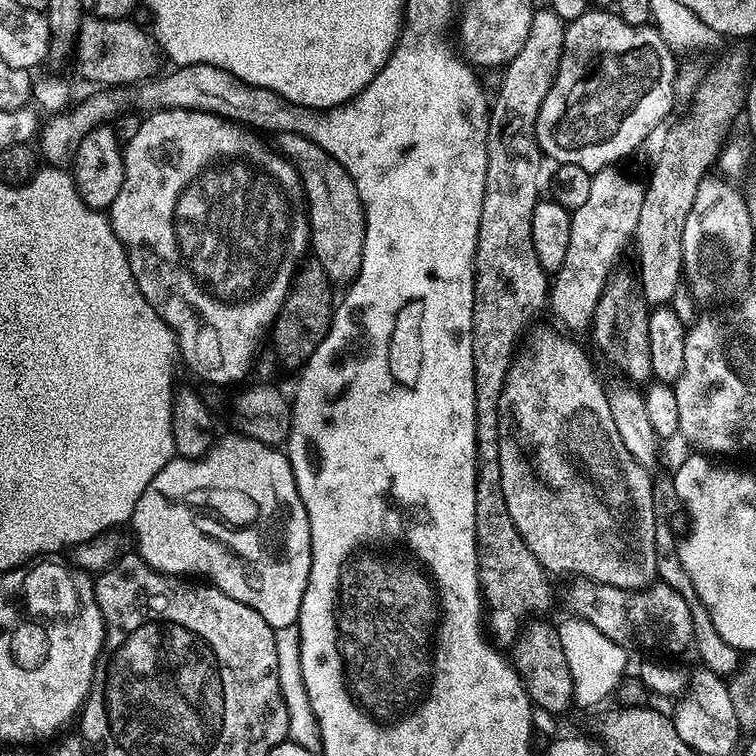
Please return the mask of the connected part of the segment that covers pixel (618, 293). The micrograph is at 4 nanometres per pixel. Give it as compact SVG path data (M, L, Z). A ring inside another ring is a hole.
M613 275L604 288L602 298L594 310L590 325L592 340L600 356L616 372L628 380L640 384L653 379L650 360L650 330L648 329L649 307L638 291L638 284L631 276Z

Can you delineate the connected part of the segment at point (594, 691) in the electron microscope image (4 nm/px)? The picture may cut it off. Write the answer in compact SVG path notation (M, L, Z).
M571 618L558 624L562 651L566 654L566 666L570 666L570 678L574 682L572 695L575 707L592 708L611 697L626 675L629 653L618 642L610 642L598 626L579 618Z

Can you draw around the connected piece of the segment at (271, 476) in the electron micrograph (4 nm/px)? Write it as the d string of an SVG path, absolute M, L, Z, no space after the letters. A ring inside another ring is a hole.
M235 434L221 435L213 444L211 451L201 458L174 458L166 466L158 470L150 478L150 486L142 490L142 498L136 500L134 514L130 521L130 529L136 535L135 551L152 568L166 572L169 576L181 578L203 578L213 588L222 590L222 594L230 594L238 602L250 606L250 610L258 610L262 618L274 629L290 628L299 621L302 610L302 594L306 594L306 586L310 582L310 566L312 565L312 543L310 542L310 518L306 514L306 506L298 494L298 486L294 478L294 470L290 466L287 455L279 447L263 444L253 436Z

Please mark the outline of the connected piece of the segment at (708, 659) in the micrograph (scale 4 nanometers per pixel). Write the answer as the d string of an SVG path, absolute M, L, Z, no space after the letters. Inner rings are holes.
M664 482L664 484L657 483L654 491L656 494L654 498L656 515L660 517L656 522L656 574L659 583L670 586L670 590L675 590L676 593L682 594L686 606L690 606L694 652L700 655L700 660L704 663L701 665L707 671L716 673L717 676L728 678L731 672L739 666L740 660L742 664L741 653L737 652L734 646L730 646L730 642L726 642L722 638L722 634L718 634L718 630L714 630L714 622L710 622L710 610L706 610L702 598L698 596L698 590L694 588L693 579L686 572L686 566L682 566L678 547L678 535L676 536L675 530L672 529L671 522L664 520L664 516L671 514L672 504L675 505L677 503L674 486L670 482Z

